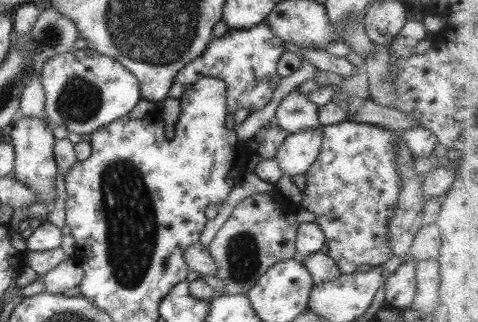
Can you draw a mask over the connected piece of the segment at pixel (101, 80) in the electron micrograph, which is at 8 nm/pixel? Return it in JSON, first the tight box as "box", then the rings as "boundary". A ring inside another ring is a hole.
{"box":[39,48,141,135],"boundary":[[[89,48],[60,52],[46,60],[39,74],[39,82],[44,92],[43,109],[45,109],[47,123],[52,128],[63,126],[65,131],[77,135],[91,135],[91,132],[121,119],[141,100],[137,79],[122,64],[119,64],[119,61],[109,56],[101,56]]]}

